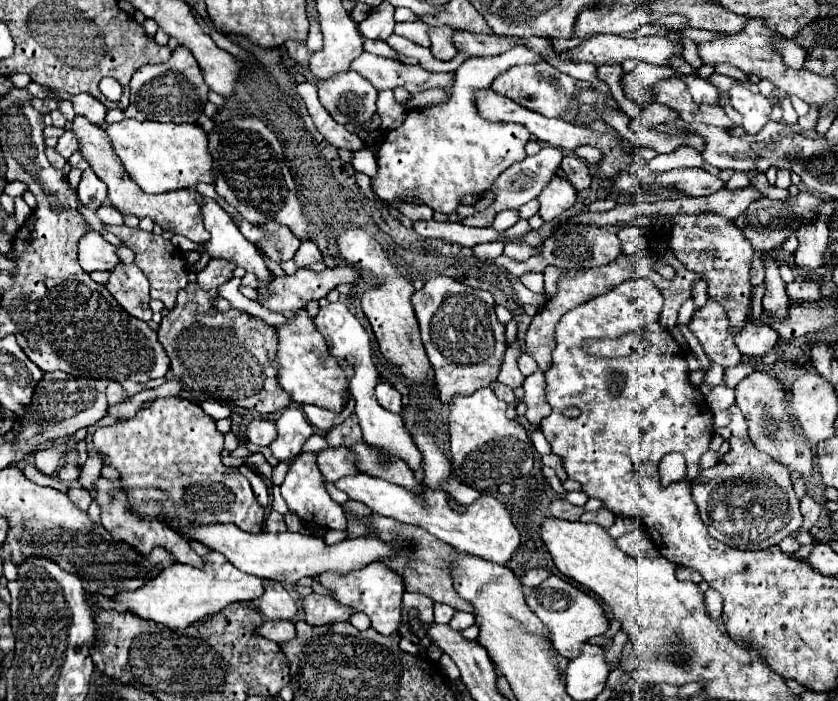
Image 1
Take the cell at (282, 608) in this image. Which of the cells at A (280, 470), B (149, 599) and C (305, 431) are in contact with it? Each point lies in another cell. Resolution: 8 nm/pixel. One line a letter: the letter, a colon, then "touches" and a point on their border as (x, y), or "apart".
A: apart
B: touches (261, 594)
C: apart

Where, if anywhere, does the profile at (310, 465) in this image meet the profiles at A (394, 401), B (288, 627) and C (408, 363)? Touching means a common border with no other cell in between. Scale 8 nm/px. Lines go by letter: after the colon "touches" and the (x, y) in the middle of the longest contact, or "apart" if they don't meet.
A: apart
B: apart
C: apart

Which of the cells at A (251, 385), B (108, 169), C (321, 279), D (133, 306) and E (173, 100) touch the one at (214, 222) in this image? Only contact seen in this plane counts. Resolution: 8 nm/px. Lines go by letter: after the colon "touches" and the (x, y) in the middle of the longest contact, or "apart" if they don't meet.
A: touches (226, 260)
B: touches (203, 223)
C: touches (267, 286)
D: apart
E: apart

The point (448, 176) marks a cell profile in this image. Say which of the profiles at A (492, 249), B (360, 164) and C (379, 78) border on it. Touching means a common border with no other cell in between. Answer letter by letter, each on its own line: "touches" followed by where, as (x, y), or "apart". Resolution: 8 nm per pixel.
A: apart
B: touches (377, 169)
C: touches (453, 82)

